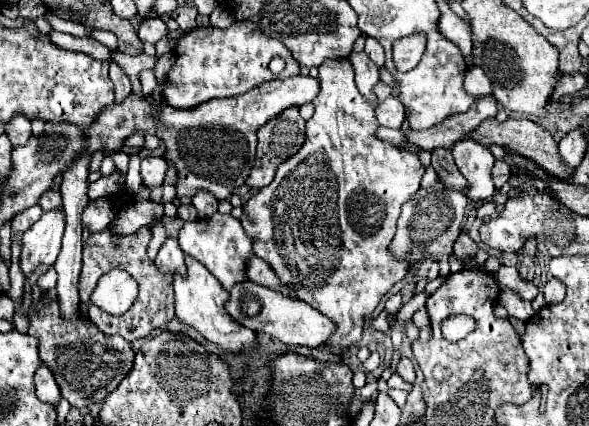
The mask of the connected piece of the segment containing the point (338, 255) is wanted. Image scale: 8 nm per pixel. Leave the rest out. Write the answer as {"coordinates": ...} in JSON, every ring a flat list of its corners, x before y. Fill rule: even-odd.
{"coordinates":[[325,60,319,66,321,90,313,100,315,114,307,122,303,148,277,168,269,186,247,200,241,218,245,232,253,240,255,254,269,262,281,282,295,290,299,300,321,310,337,324,337,332,327,342,335,348,353,346,361,340,365,316,371,316,391,286,407,274,409,258,393,256,387,246,395,236,401,204,419,190,425,172,417,154,401,152,375,136,379,128,375,106,361,98,353,76,351,62,347,60]]}

